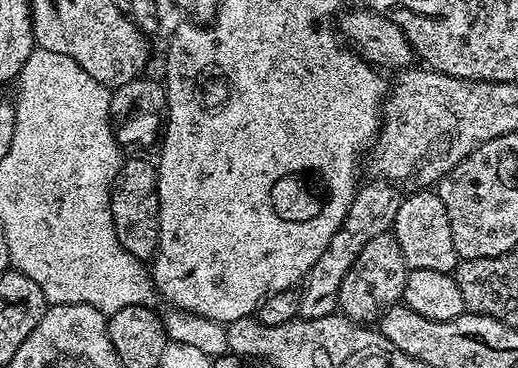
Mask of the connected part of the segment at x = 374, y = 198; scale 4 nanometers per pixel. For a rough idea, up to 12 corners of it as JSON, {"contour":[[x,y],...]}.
{"contour":[[363,182],[300,287],[304,319],[337,312],[340,285],[372,237],[396,221],[403,192]]}

